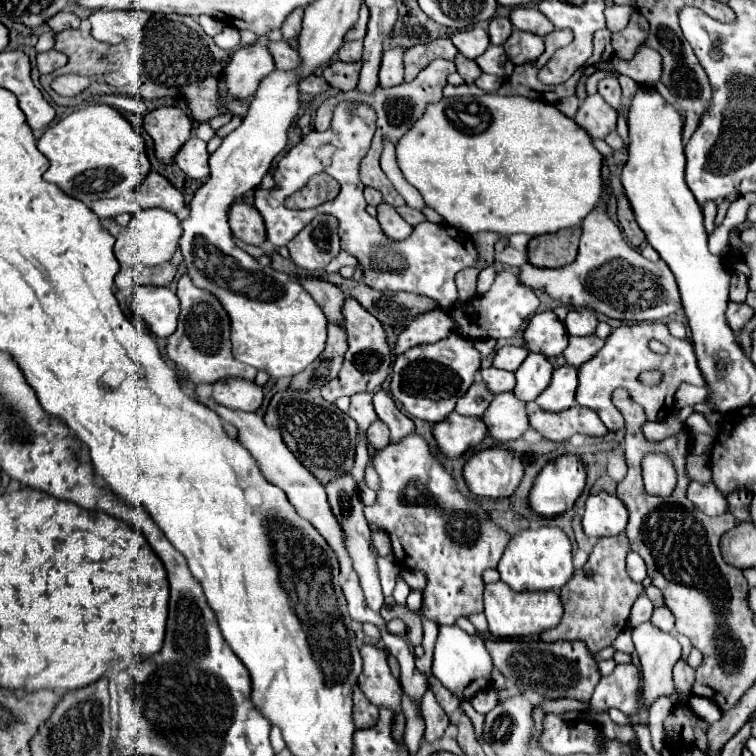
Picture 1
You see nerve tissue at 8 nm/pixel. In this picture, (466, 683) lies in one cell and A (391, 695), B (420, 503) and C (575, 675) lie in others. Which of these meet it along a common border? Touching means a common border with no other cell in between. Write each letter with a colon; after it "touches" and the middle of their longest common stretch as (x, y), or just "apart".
A: apart
B: touches (447, 624)
C: touches (488, 653)

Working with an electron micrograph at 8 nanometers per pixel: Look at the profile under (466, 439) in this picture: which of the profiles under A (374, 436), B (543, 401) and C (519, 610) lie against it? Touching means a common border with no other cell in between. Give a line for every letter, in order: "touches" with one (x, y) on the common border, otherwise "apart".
A: apart
B: apart
C: apart

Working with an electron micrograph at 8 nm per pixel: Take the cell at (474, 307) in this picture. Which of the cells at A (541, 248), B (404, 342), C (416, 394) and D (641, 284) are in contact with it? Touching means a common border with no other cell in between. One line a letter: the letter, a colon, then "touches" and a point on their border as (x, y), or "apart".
A: apart
B: touches (452, 320)
C: touches (465, 337)
D: touches (524, 284)

